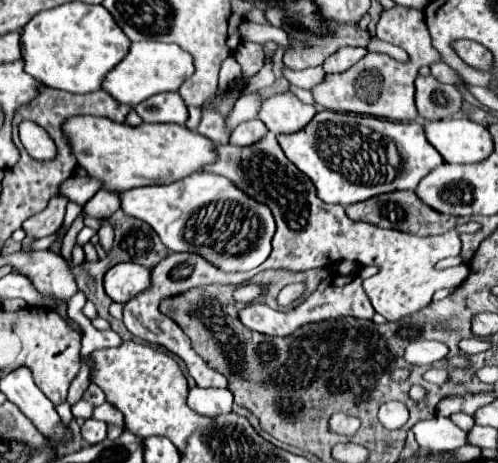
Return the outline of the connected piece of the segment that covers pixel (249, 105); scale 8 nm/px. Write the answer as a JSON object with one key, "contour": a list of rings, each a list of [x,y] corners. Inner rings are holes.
{"contour":[[[250,93],[250,95],[242,95],[236,105],[234,105],[234,111],[232,115],[226,119],[226,127],[228,129],[234,129],[242,119],[252,119],[258,115],[258,107],[260,107],[260,97],[256,93]]]}

